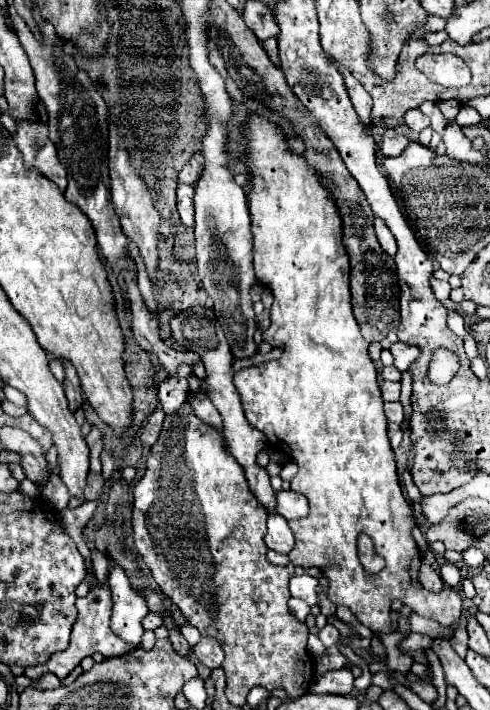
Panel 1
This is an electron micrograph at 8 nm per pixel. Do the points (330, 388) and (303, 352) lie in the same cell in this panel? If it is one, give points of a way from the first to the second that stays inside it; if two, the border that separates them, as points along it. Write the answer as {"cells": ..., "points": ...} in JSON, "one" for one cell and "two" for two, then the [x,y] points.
{"cells":"one","points":[[323,368]]}

